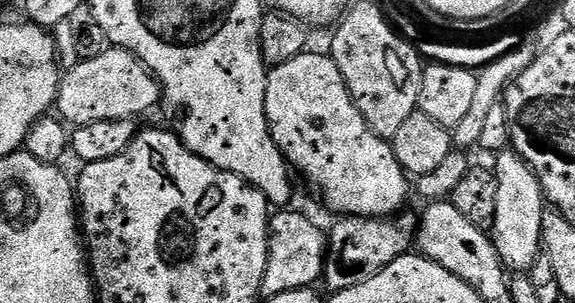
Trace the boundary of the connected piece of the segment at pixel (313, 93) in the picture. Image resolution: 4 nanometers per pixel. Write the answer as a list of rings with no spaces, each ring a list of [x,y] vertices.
[[[305,53],[269,70],[266,121],[274,137],[274,145],[278,145],[289,168],[300,170],[320,190],[325,205],[337,211],[337,216],[391,217],[407,204],[404,202],[408,199],[409,176],[401,169],[398,157],[394,157],[391,142],[379,139],[366,125],[362,113],[358,113],[331,54]]]

